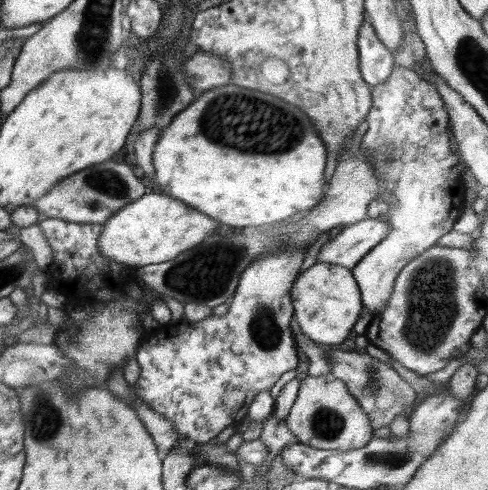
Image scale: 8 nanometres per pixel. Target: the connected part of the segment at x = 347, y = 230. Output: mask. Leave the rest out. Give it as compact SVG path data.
M366 218L343 227L341 233L321 247L317 260L352 270L364 255L384 240L387 232L388 223L375 218Z

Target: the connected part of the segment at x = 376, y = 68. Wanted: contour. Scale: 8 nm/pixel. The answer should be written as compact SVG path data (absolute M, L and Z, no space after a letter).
M366 22L359 29L357 45L362 78L371 87L386 82L396 64L385 57L381 40Z

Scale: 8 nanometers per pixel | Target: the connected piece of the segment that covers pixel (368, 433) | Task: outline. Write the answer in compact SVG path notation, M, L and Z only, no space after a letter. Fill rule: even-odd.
M331 373L318 377L308 376L302 380L296 401L290 407L285 422L299 447L307 444L320 450L346 451L362 448L374 438L366 412L348 392L345 383Z

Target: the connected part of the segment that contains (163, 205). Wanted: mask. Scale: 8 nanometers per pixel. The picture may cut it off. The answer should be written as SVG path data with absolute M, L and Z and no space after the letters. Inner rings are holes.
M154 189L110 215L98 235L98 250L102 256L123 266L146 266L174 259L176 255L200 244L204 236L216 233L218 222L186 206L182 201Z

